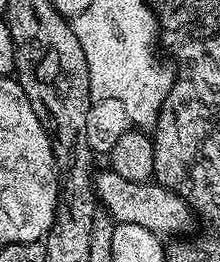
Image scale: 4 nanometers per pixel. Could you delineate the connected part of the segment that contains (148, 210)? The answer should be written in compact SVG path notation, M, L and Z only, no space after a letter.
M109 170L105 174L98 173L95 178L95 189L97 191L98 203L113 217L113 221L118 224L139 224L139 228L147 228L153 234L166 236L189 236L195 223L195 215L189 205L181 199L175 192L171 192L165 186L157 185L156 181L136 182L126 180L124 176L119 176L119 172Z

